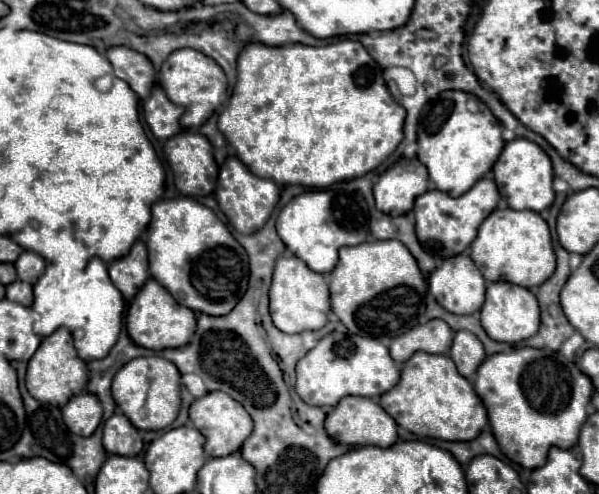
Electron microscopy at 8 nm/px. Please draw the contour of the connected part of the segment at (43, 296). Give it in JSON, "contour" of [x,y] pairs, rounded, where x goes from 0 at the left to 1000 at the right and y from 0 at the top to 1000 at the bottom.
{"contour":[[[157,520],[137,549],[120,557],[107,557],[90,532],[83,532],[73,557],[57,577],[53,626],[67,638],[67,646],[57,654],[57,670],[67,682],[90,674],[93,662],[110,662],[120,674],[130,723],[137,723],[140,731],[154,731],[177,723],[194,694],[204,666],[207,605],[184,569],[174,528]]]}

